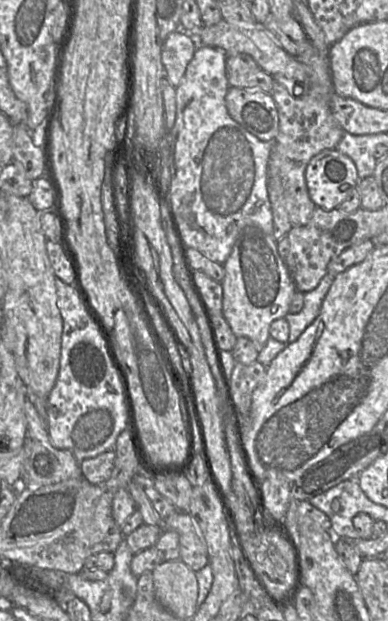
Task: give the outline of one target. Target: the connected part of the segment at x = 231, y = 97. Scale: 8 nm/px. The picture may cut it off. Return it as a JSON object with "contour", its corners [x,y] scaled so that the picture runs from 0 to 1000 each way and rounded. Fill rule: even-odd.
{"contour":[[[593,140],[580,156],[590,185],[665,224],[706,227],[719,203],[711,166],[670,143]]]}

